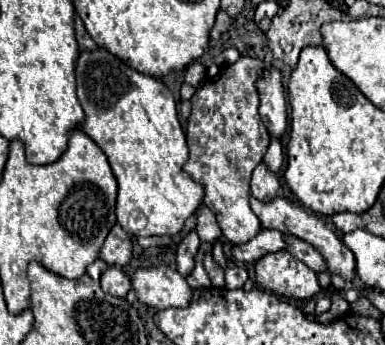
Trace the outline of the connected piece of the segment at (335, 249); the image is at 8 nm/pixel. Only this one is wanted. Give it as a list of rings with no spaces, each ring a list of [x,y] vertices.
[[[251,197],[249,202],[251,209],[261,217],[261,223],[263,223],[265,229],[277,229],[281,233],[291,233],[291,235],[295,235],[295,237],[311,243],[323,255],[327,271],[331,275],[341,275],[345,281],[351,281],[355,277],[355,255],[353,255],[353,251],[317,215],[307,213],[301,205],[297,205],[293,201],[287,201],[287,199],[281,199],[281,197],[273,199],[269,203],[263,203],[263,201]]]

